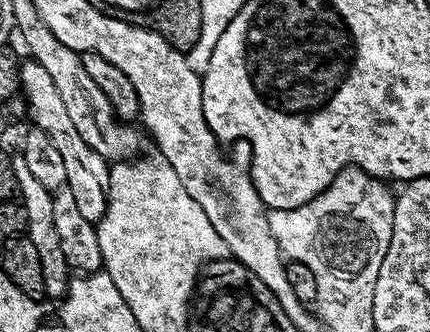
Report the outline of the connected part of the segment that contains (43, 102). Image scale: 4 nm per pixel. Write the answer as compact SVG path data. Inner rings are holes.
M28 57L20 65L20 91L26 100L26 111L34 122L35 130L44 131L50 141L54 141L58 148L58 154L62 157L62 162L66 165L66 190L74 193L74 198L78 209L86 216L86 221L99 224L108 208L108 186L110 185L109 160L103 159L86 141L82 141L78 129L74 129L74 124L69 116L66 105L62 101L58 89L54 86L54 81L50 78L50 73L42 69L35 59Z

